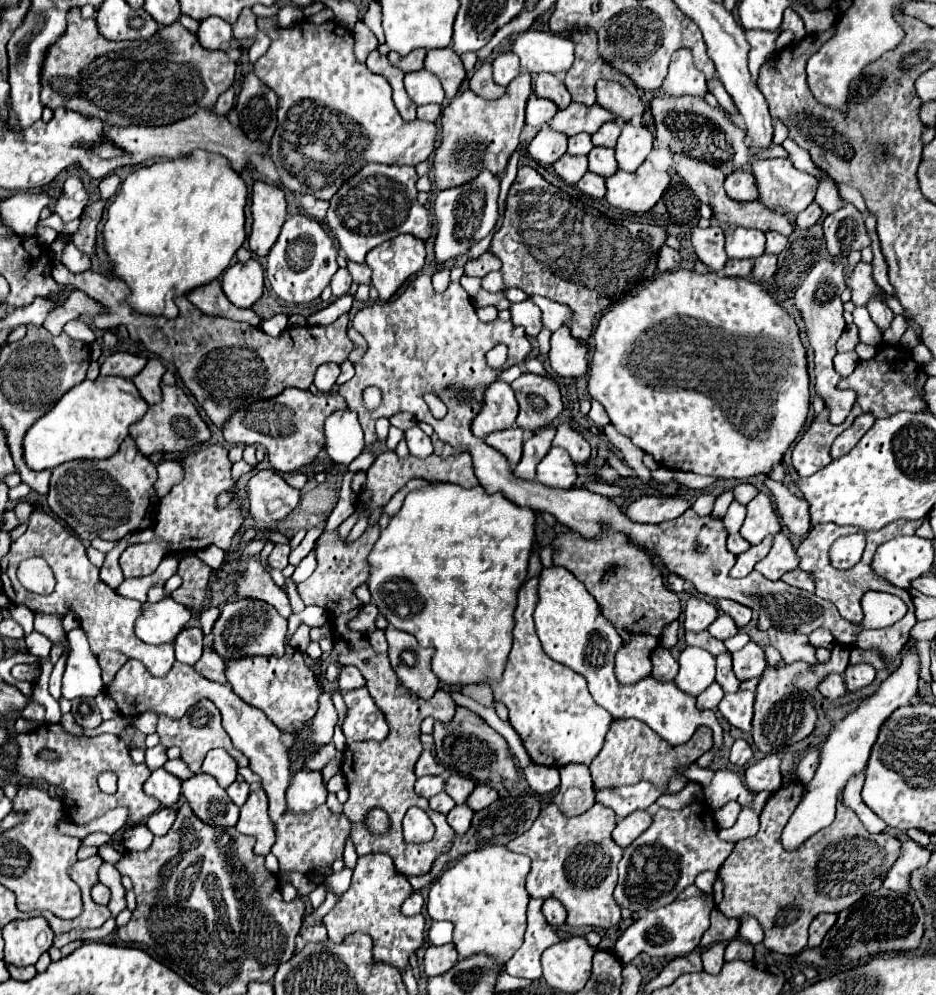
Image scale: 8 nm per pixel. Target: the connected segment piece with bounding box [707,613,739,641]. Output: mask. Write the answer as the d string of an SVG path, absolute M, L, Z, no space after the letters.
M721 613L709 627L707 627L707 631L713 635L713 637L717 637L717 639L727 639L727 637L733 637L739 629L737 629L737 625L735 625L735 621L729 617L729 615L725 615L725 613Z

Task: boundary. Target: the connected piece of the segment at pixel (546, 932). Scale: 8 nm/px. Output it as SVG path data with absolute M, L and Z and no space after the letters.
M529 899L527 905L527 928L525 932L525 943L523 947L509 959L505 965L505 971L511 977L521 979L539 979L541 977L541 955L547 947L563 941L559 935L545 923L542 913L542 899Z

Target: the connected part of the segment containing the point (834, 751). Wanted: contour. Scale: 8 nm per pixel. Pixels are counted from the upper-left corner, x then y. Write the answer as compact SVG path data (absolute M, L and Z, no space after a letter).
M909 653L909 655L905 655L901 667L881 683L881 687L875 695L867 697L867 701L863 701L853 713L849 713L843 721L839 721L831 729L825 745L821 747L819 769L817 769L815 777L805 785L805 797L797 805L795 813L791 815L789 823L783 829L781 843L785 849L799 847L803 841L807 841L819 829L831 825L831 821L835 819L835 807L837 807L839 791L845 789L845 783L849 781L851 775L861 773L865 769L865 763L869 761L869 751L877 739L877 733L879 733L883 721L897 707L911 703L913 695L917 693L917 681L919 681L919 659L915 653Z

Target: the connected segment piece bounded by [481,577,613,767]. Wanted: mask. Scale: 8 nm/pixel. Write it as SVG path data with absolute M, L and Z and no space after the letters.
M533 577L519 589L519 599L517 599L517 609L515 609L515 629L513 629L515 639L513 639L513 649L509 653L501 681L481 681L481 683L491 687L495 703L503 703L507 707L509 723L519 733L523 747L527 749L535 765L565 767L571 763L581 763L589 767L595 755L601 751L603 739L607 735L607 729L613 717L603 707L597 707L597 703L593 703L593 697L589 695L587 683L585 679L581 679L581 675L569 671L567 667L561 667L561 663L553 663L553 659L545 655L537 639L535 623L533 623L533 611L537 605L537 581L539 577Z

